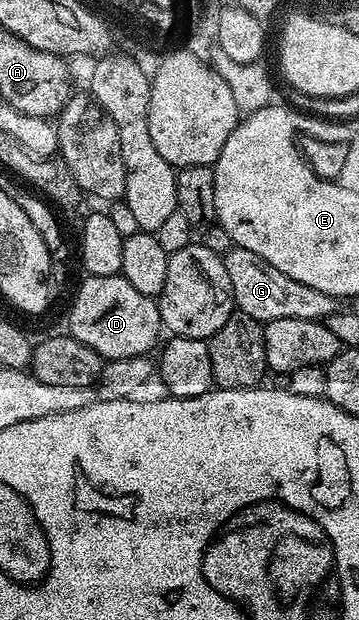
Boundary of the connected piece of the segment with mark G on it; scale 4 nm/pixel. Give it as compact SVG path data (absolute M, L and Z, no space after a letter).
M234 247L224 257L227 274L231 277L231 290L236 311L249 314L260 322L278 320L279 318L299 318L300 320L324 321L331 314L339 311L338 297L323 294L323 290L315 290L311 286L303 286L303 282L295 282L295 278L287 278L283 270L275 270L271 262L259 258L259 254L251 254L251 250Z

